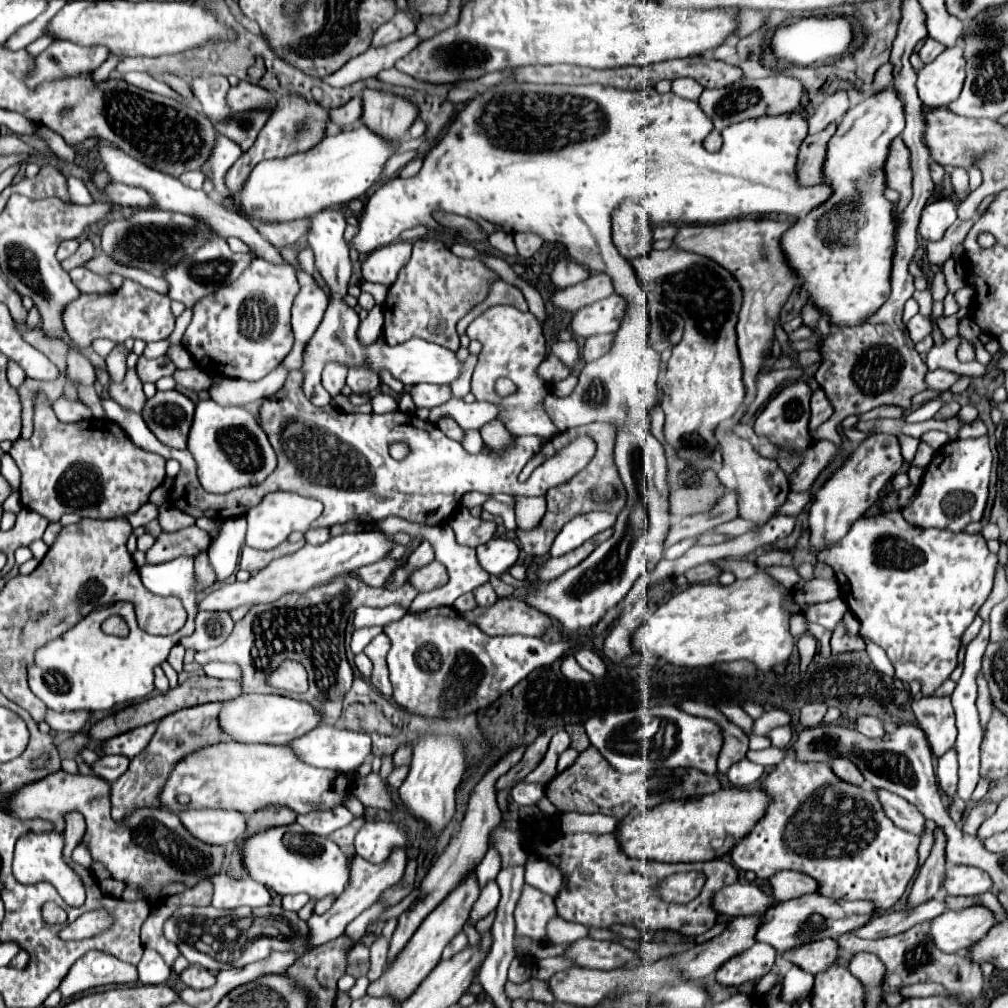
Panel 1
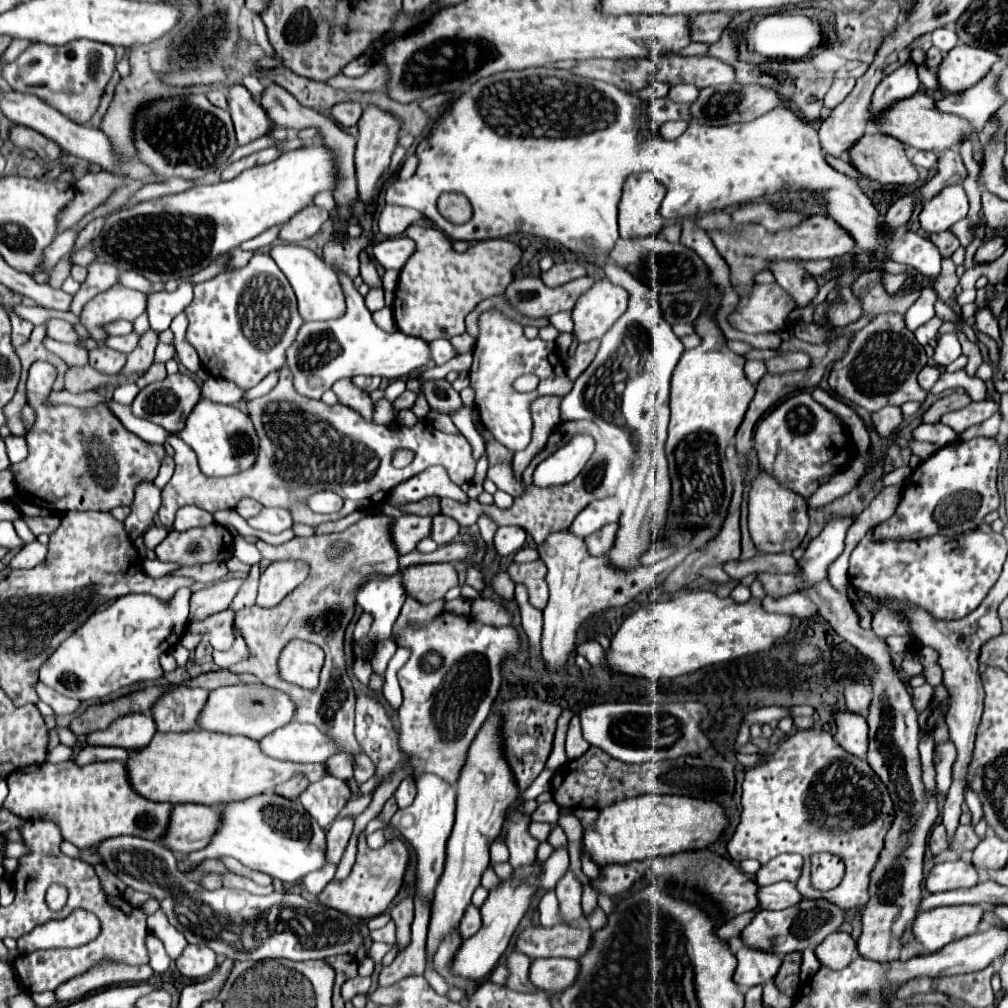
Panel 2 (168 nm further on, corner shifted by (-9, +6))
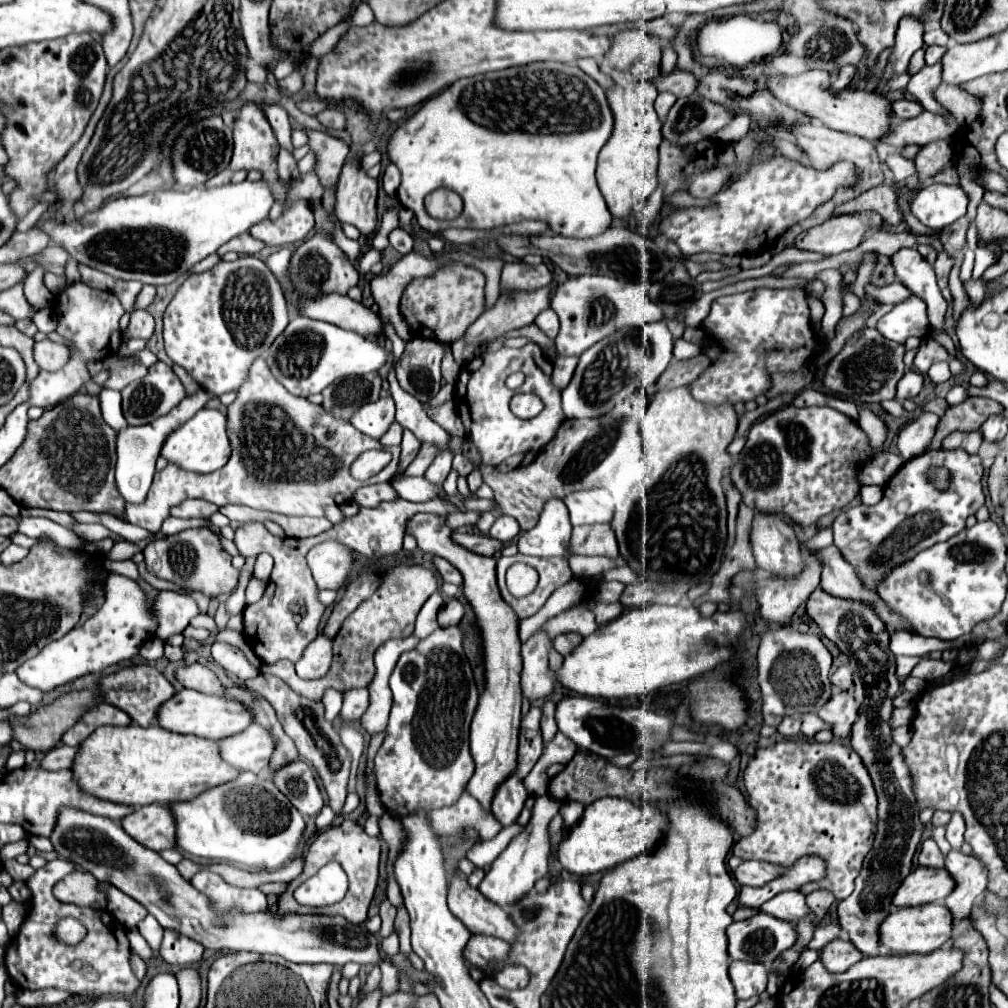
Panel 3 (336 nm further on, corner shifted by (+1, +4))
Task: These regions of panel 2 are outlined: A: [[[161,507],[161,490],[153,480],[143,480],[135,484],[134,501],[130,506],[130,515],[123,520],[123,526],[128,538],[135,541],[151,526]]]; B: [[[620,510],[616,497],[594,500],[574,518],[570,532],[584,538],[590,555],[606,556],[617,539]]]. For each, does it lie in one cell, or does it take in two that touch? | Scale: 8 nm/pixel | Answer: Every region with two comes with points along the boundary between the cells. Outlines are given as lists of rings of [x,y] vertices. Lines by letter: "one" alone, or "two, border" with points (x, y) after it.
A: one
B: two, border (616, 522), (609, 522), (601, 526), (585, 538)

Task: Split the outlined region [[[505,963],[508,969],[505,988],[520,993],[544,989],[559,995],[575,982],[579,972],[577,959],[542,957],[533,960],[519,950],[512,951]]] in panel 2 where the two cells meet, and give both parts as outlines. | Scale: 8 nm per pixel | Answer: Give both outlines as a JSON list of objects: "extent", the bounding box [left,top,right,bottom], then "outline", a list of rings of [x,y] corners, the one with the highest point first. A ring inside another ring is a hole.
[{"extent":[506,950,536,993],"outline":[[[516,950],[512,951],[506,958],[506,969],[508,969],[508,979],[506,979],[507,990],[520,993],[536,991],[534,985],[530,984],[528,974],[533,959],[525,953]]]},{"extent":[528,957,578,995],"outline":[[[542,957],[532,961],[528,980],[534,988],[554,991],[559,995],[575,982],[578,972],[577,959]]]}]

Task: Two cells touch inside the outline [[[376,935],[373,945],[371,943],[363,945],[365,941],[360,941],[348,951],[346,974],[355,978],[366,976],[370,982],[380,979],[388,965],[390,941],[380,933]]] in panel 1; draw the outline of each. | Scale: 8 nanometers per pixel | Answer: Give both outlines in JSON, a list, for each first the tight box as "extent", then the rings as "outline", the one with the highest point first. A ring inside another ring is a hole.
[{"extent":[367,934,390,982],"outline":[[[376,934],[373,945],[369,943],[370,948],[370,967],[367,976],[370,982],[380,979],[381,974],[385,972],[386,965],[388,965],[388,951],[390,941],[388,941],[382,934]]]},{"extent":[345,941,370,978],"outline":[[[365,941],[357,942],[346,955],[347,967],[345,967],[345,972],[355,978],[367,976],[370,967],[370,948],[367,943],[363,945],[364,943]]]}]

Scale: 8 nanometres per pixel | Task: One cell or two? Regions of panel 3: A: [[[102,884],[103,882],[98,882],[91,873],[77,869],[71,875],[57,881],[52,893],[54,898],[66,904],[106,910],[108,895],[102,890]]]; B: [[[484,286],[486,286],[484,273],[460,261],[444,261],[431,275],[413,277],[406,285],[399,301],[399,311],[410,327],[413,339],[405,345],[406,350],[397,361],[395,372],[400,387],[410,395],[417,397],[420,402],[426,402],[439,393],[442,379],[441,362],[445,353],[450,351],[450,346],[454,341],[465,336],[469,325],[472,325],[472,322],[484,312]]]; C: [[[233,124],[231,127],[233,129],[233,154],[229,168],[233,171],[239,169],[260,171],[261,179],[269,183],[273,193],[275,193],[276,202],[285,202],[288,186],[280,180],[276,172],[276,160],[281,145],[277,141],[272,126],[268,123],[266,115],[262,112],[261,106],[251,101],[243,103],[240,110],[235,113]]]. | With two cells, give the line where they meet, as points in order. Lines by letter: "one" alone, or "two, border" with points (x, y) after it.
A: one
B: two, border (413, 338), (416, 336), (430, 338), (446, 343), (449, 347)
C: one

